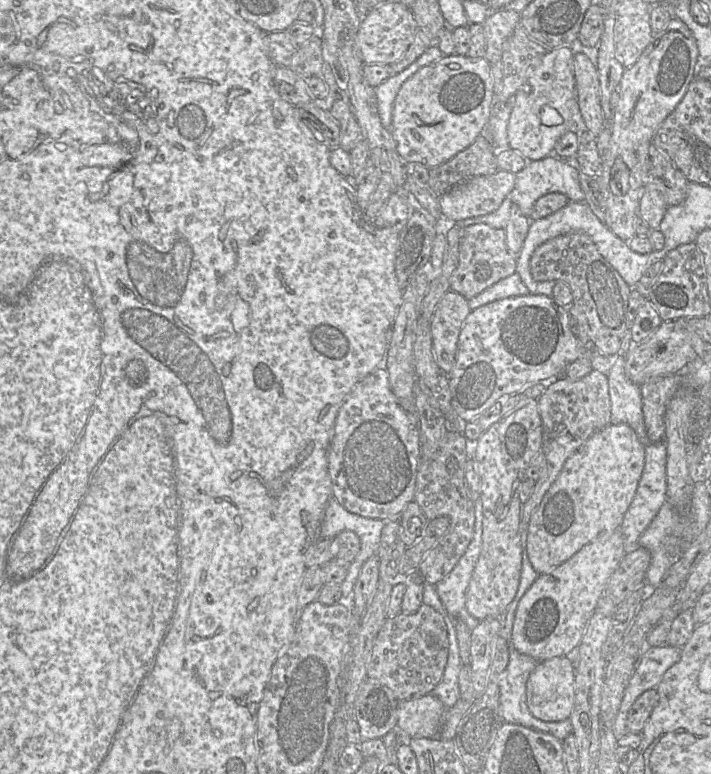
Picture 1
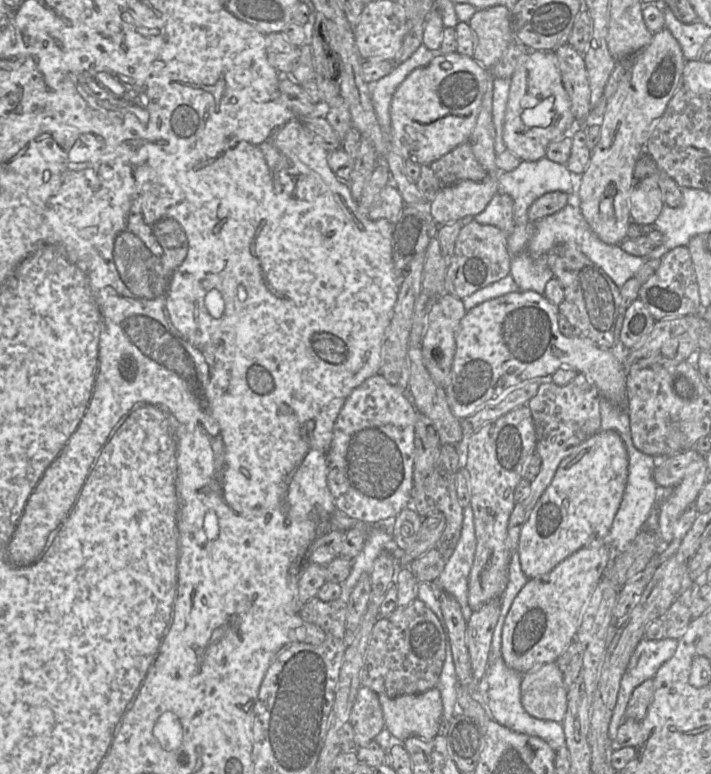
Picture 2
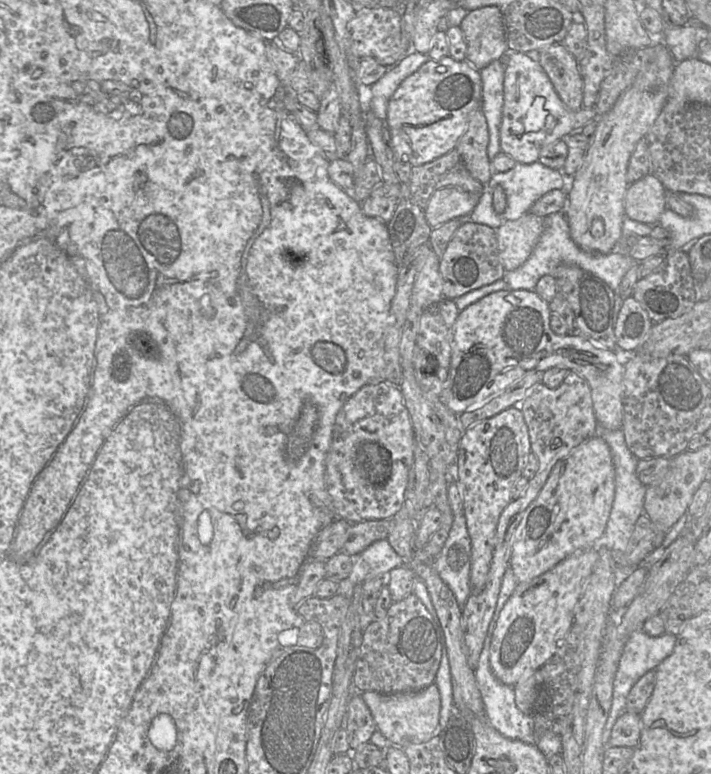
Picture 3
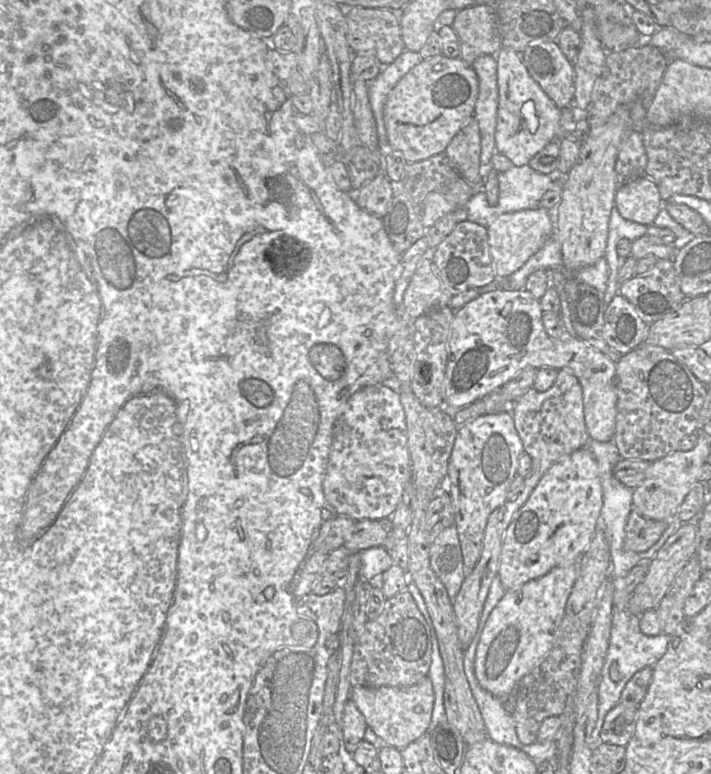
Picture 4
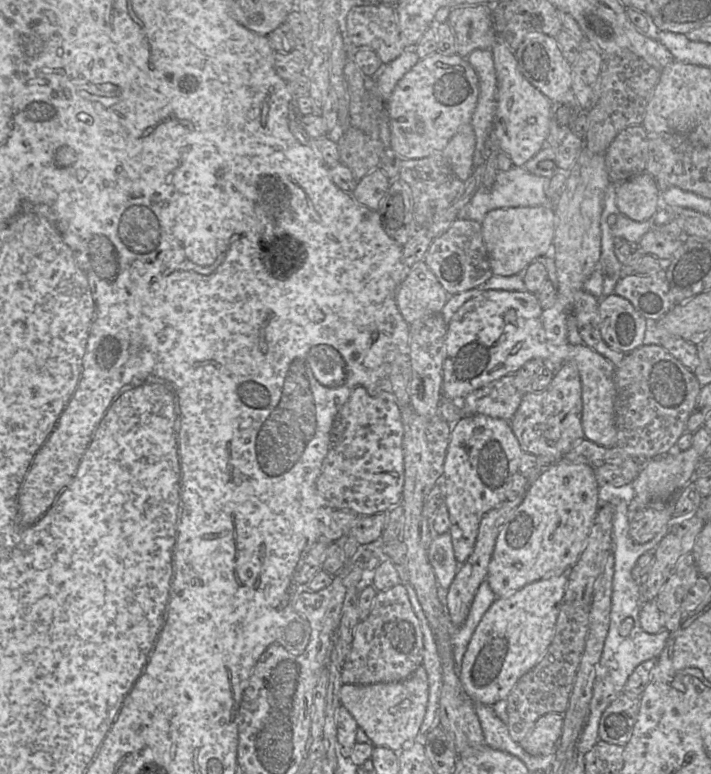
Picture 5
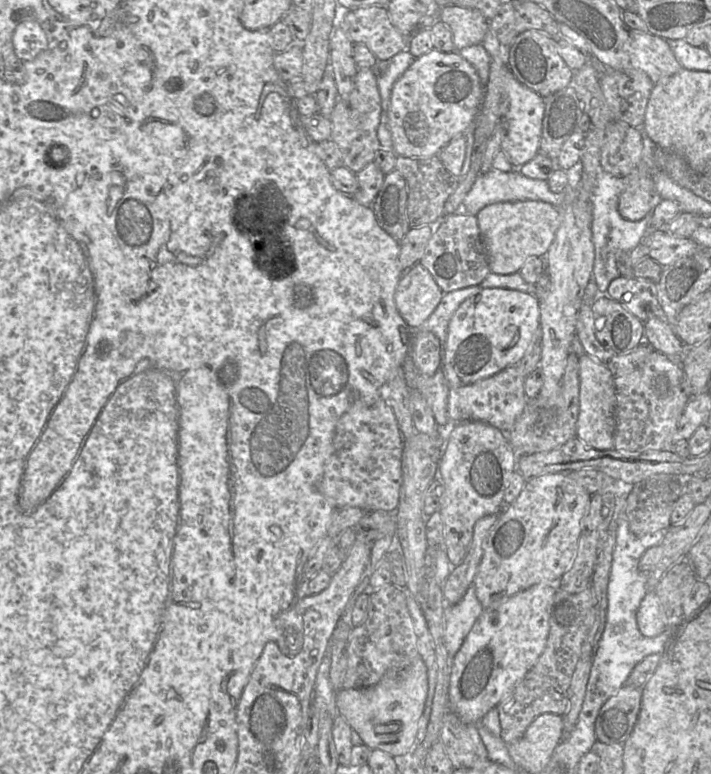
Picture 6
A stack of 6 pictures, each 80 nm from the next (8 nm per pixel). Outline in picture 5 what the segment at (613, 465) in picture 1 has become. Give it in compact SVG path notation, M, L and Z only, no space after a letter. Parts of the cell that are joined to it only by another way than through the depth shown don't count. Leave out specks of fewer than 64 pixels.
M559 460L544 469L530 485L513 515L500 528L485 579L497 598L506 597L545 577L567 573L586 545L598 508L599 486L592 466Z

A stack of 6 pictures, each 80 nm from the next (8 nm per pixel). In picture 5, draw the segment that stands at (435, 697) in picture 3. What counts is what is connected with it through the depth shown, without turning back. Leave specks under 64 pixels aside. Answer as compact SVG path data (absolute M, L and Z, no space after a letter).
M421 665L407 679L398 682L380 682L371 685L343 684L340 689L341 706L355 718L374 746L401 751L419 738L429 699L428 674Z

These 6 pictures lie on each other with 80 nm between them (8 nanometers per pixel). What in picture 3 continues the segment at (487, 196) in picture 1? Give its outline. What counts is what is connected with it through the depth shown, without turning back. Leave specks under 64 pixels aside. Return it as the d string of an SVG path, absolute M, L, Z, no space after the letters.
M455 187L441 188L431 195L424 210L425 218L435 228L454 218L469 216L480 196Z

